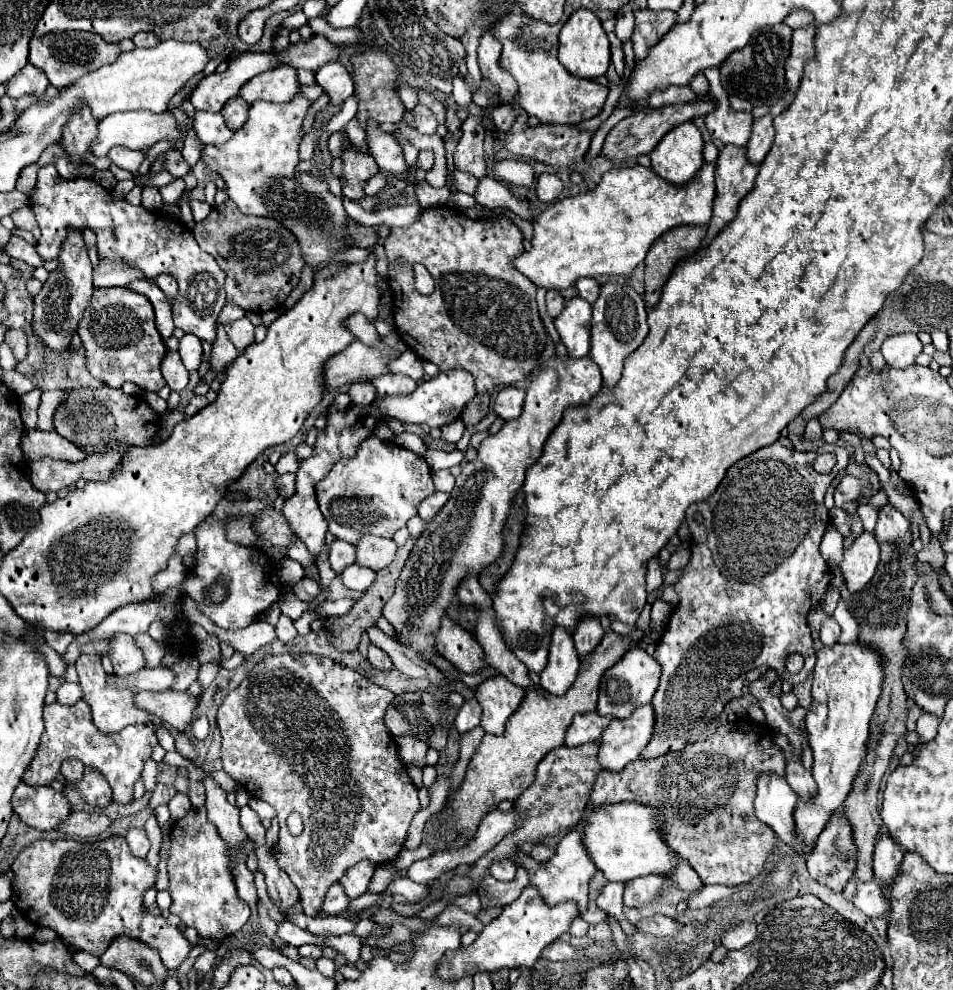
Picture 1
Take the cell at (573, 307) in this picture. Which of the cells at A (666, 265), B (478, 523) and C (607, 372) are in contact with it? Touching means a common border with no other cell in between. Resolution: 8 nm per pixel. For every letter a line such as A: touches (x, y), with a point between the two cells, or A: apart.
A: apart
B: touches (578, 358)
C: touches (590, 329)

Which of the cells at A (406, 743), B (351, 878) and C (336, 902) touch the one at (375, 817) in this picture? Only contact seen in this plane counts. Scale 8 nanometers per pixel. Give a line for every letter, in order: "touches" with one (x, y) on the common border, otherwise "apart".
A: touches (397, 751)
B: touches (356, 864)
C: touches (325, 895)

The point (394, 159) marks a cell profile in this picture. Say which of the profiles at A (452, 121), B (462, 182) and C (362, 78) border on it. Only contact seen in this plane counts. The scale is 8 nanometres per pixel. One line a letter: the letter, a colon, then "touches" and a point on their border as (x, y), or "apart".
A: apart
B: apart
C: touches (369, 121)

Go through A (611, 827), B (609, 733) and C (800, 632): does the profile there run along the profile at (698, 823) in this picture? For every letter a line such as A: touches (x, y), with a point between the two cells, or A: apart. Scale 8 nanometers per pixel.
A: touches (657, 820)
B: touches (622, 768)
C: touches (677, 751)

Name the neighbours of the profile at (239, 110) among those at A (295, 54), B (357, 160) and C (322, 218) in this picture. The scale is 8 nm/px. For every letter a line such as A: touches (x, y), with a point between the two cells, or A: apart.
A: apart
B: apart
C: touches (246, 119)

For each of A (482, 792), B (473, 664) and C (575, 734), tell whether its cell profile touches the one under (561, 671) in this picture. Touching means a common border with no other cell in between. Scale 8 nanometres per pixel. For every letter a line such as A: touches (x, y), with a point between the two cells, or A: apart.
A: touches (571, 683)
B: apart
C: apart

